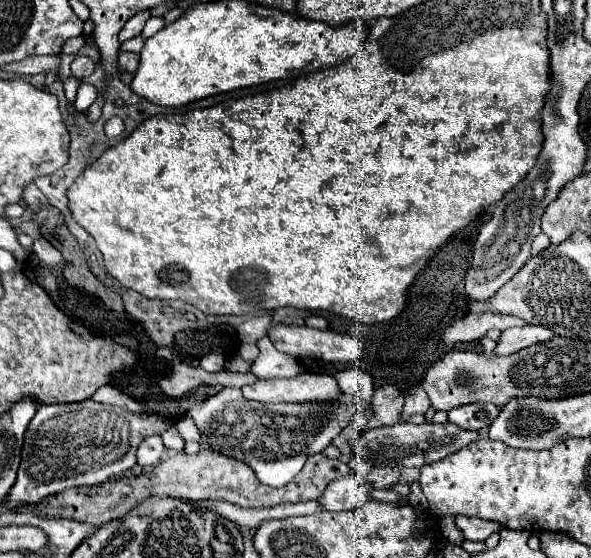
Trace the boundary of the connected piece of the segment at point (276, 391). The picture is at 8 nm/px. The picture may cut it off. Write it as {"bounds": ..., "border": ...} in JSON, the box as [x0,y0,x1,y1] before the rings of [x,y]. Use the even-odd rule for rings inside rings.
{"bounds":[243,373,341,403],"border":[[[299,373],[293,379],[269,379],[243,387],[247,399],[263,403],[329,403],[341,397],[337,379],[323,373]]]}

